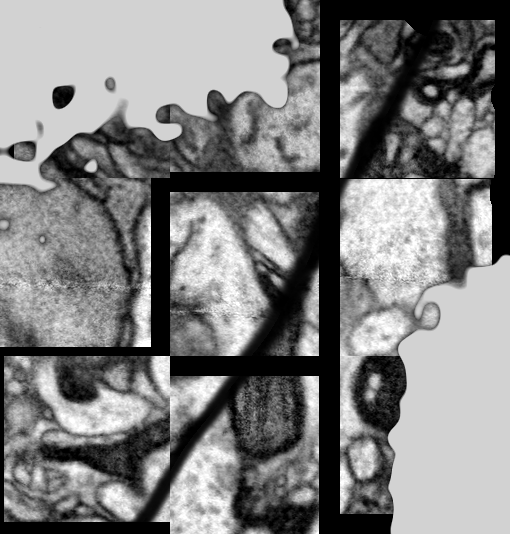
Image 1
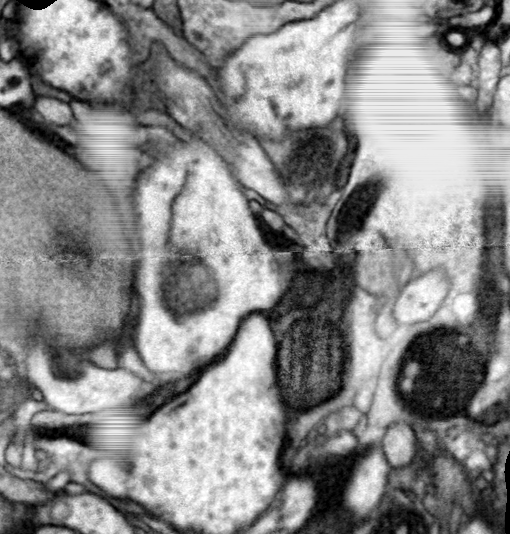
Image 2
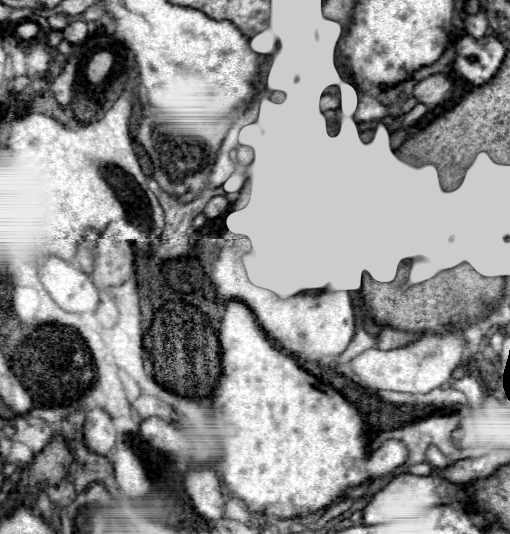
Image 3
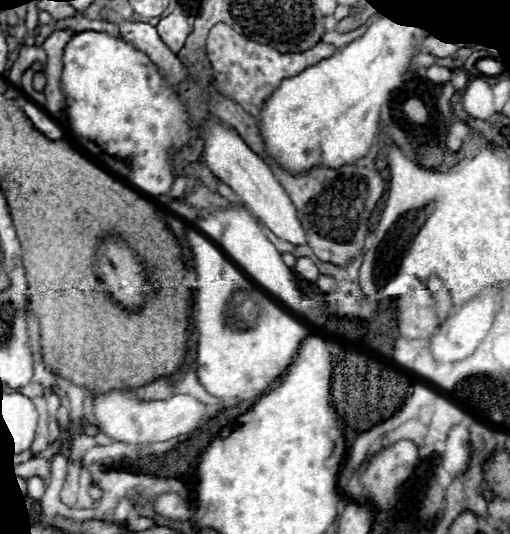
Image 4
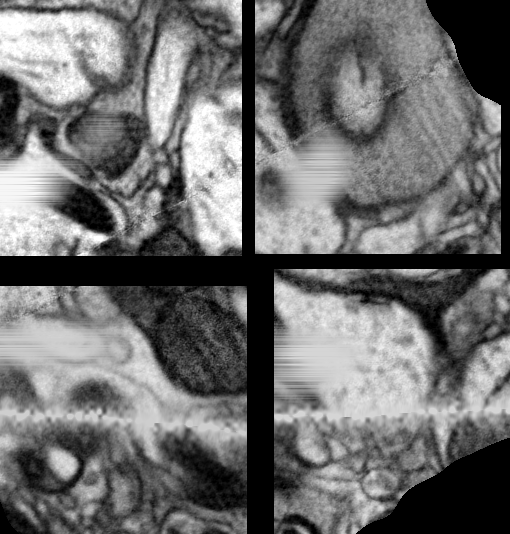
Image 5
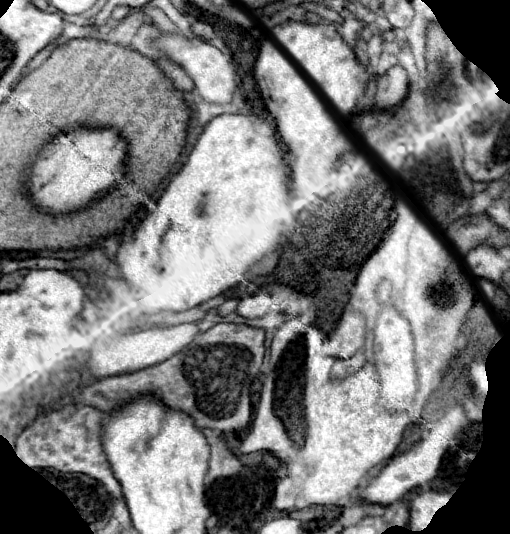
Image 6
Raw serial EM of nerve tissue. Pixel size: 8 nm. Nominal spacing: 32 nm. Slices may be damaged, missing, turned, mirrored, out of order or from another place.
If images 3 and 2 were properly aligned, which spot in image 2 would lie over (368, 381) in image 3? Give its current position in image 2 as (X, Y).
(127, 400)

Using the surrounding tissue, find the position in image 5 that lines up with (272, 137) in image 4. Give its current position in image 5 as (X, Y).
(128, 47)

